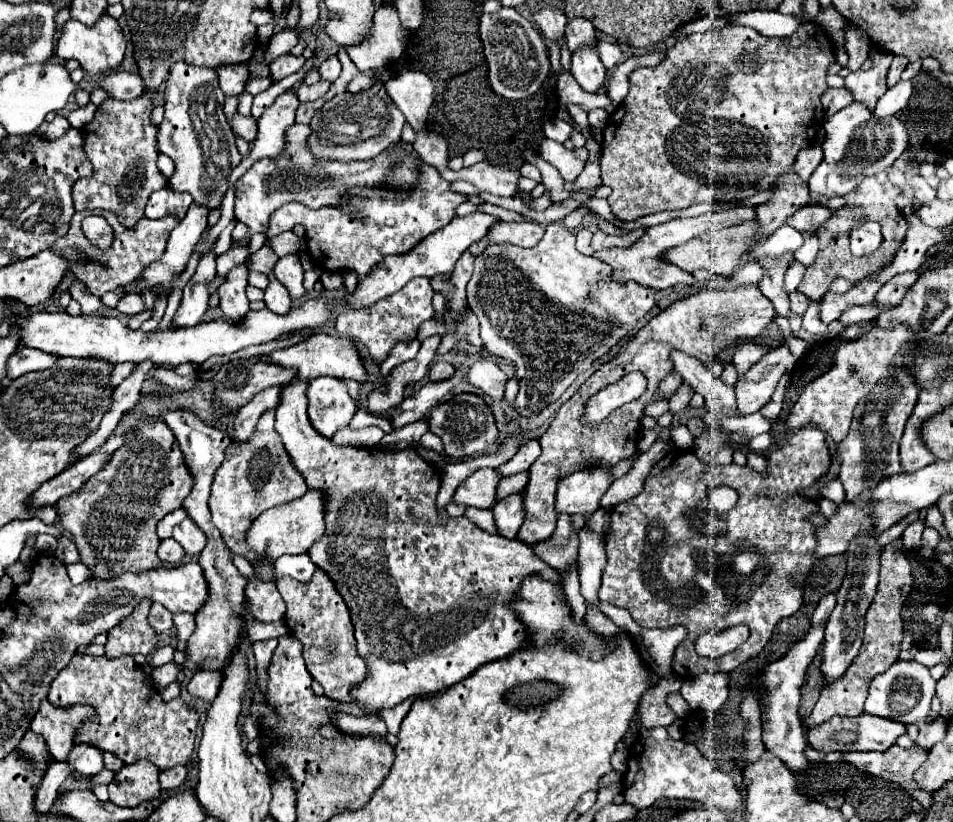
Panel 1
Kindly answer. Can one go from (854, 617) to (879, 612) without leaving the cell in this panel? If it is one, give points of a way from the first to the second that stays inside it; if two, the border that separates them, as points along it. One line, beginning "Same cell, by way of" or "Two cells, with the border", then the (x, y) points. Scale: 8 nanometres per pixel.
Two cells, with the border (825, 685), (831, 685), (834, 681), (841, 679), (860, 652), (865, 635), (865, 616), (876, 596), (880, 567)

